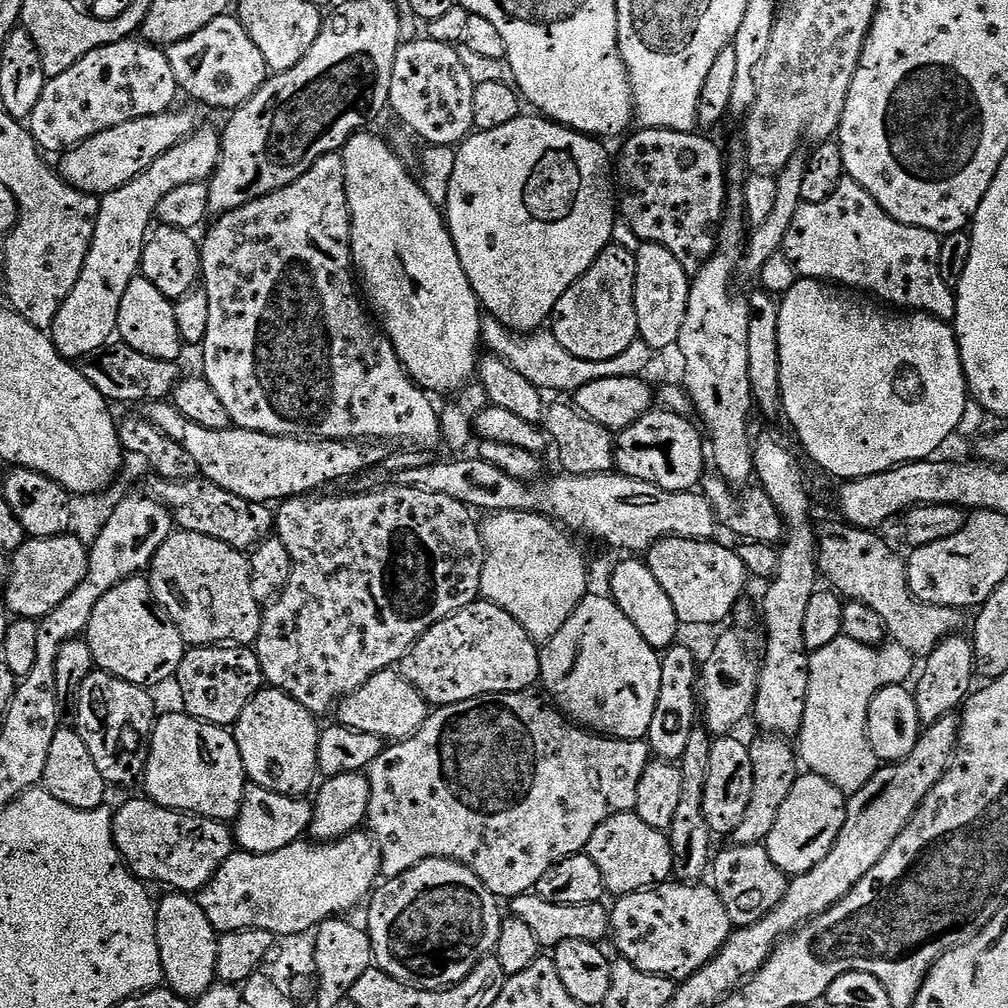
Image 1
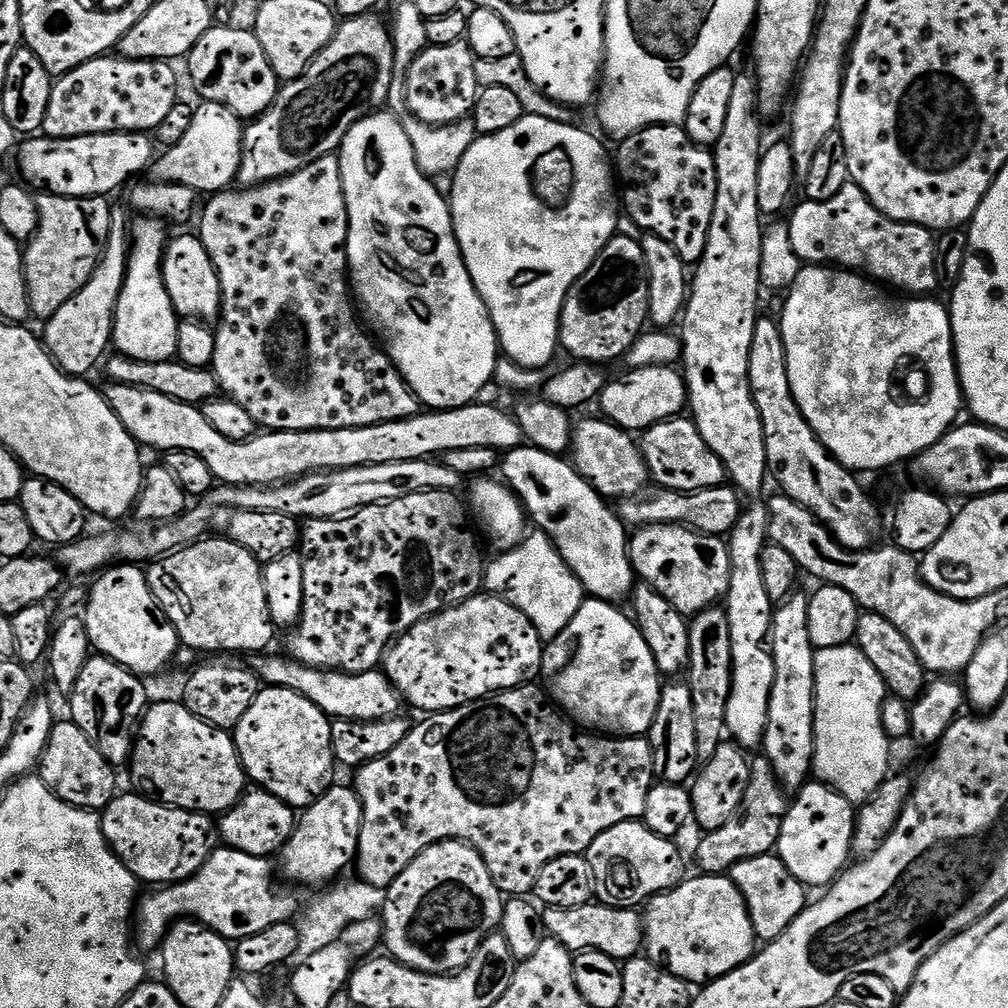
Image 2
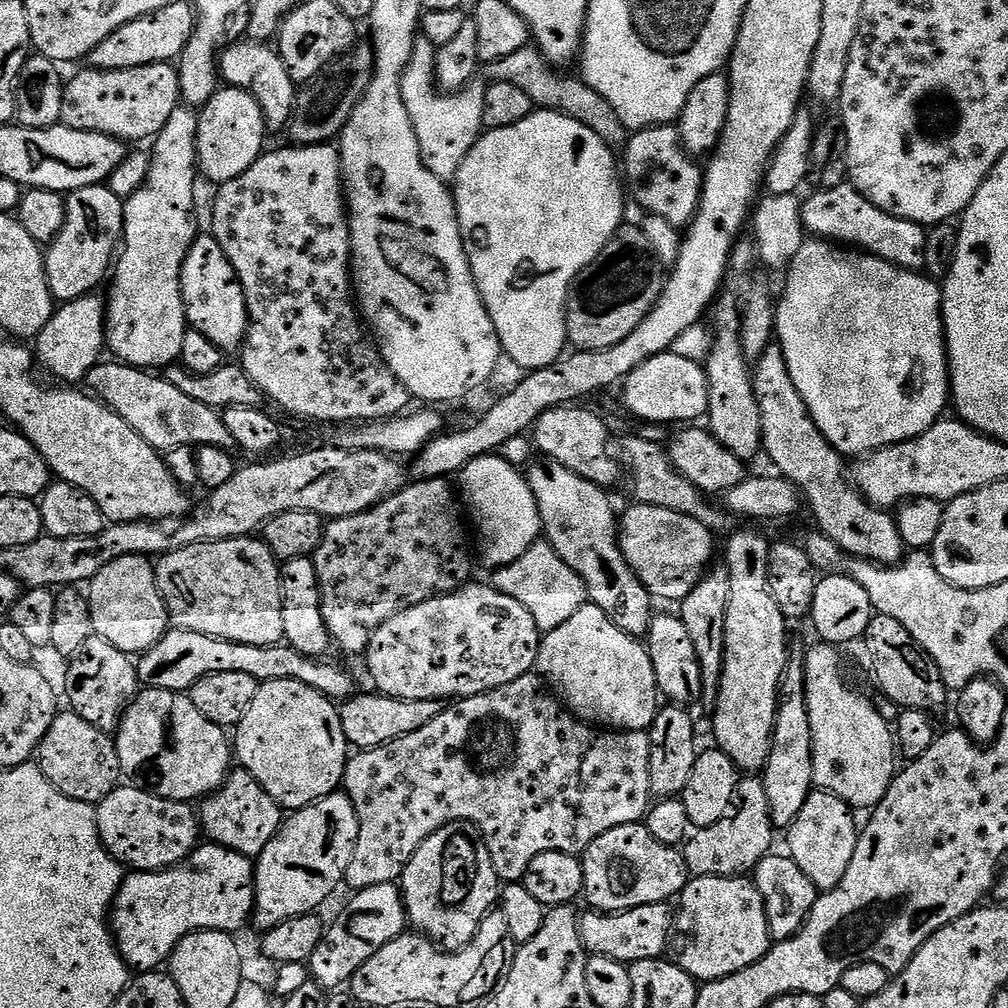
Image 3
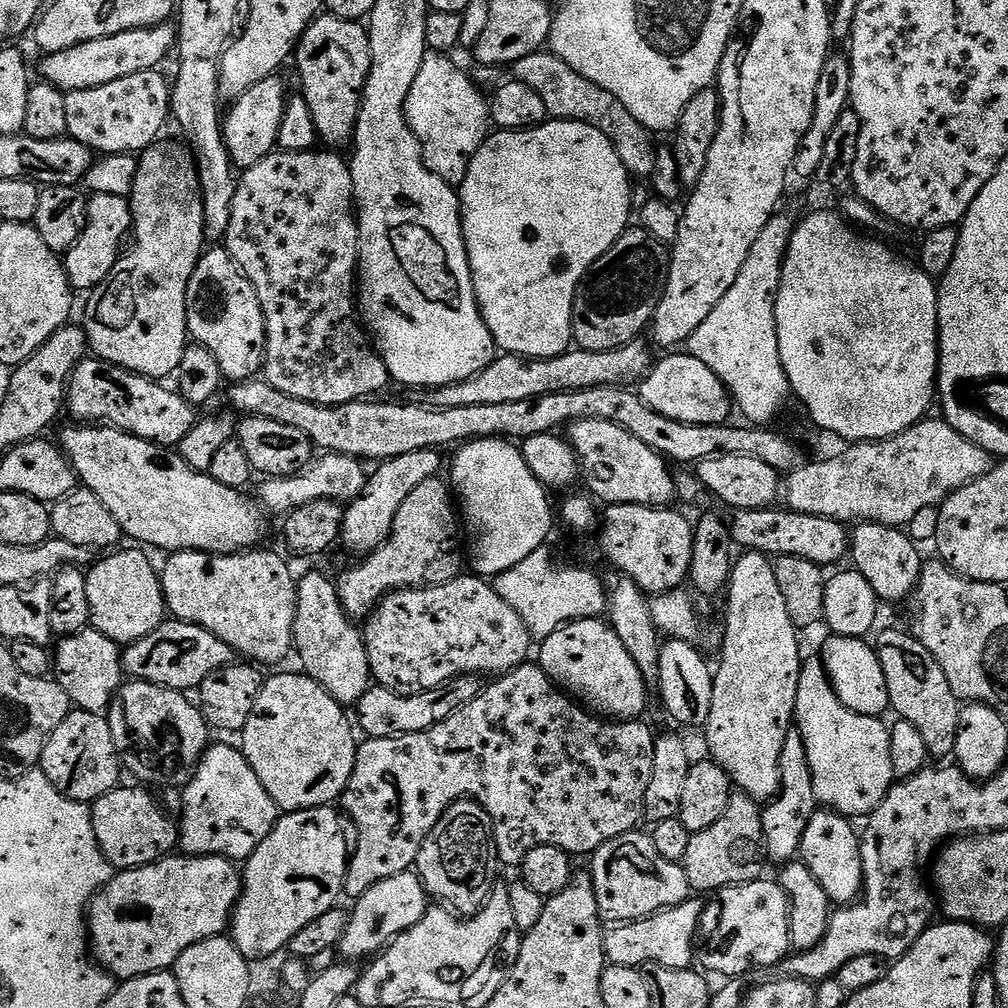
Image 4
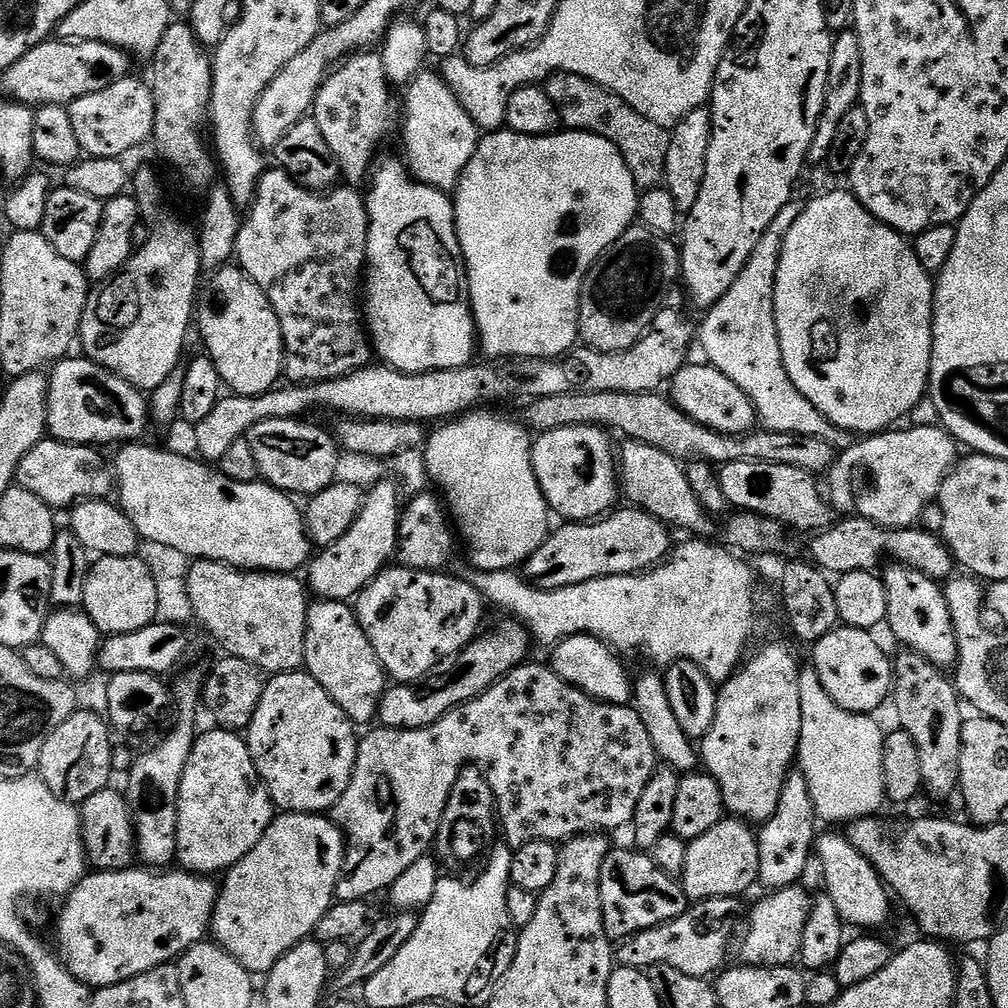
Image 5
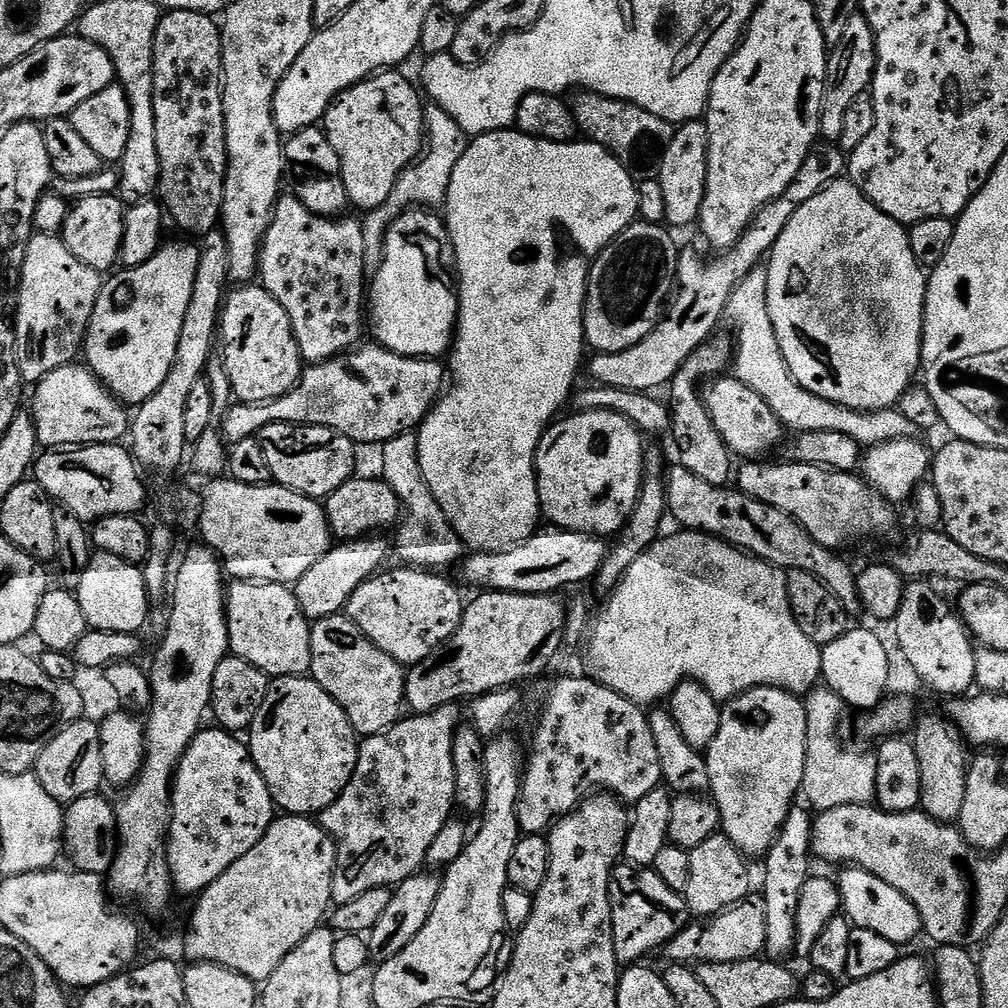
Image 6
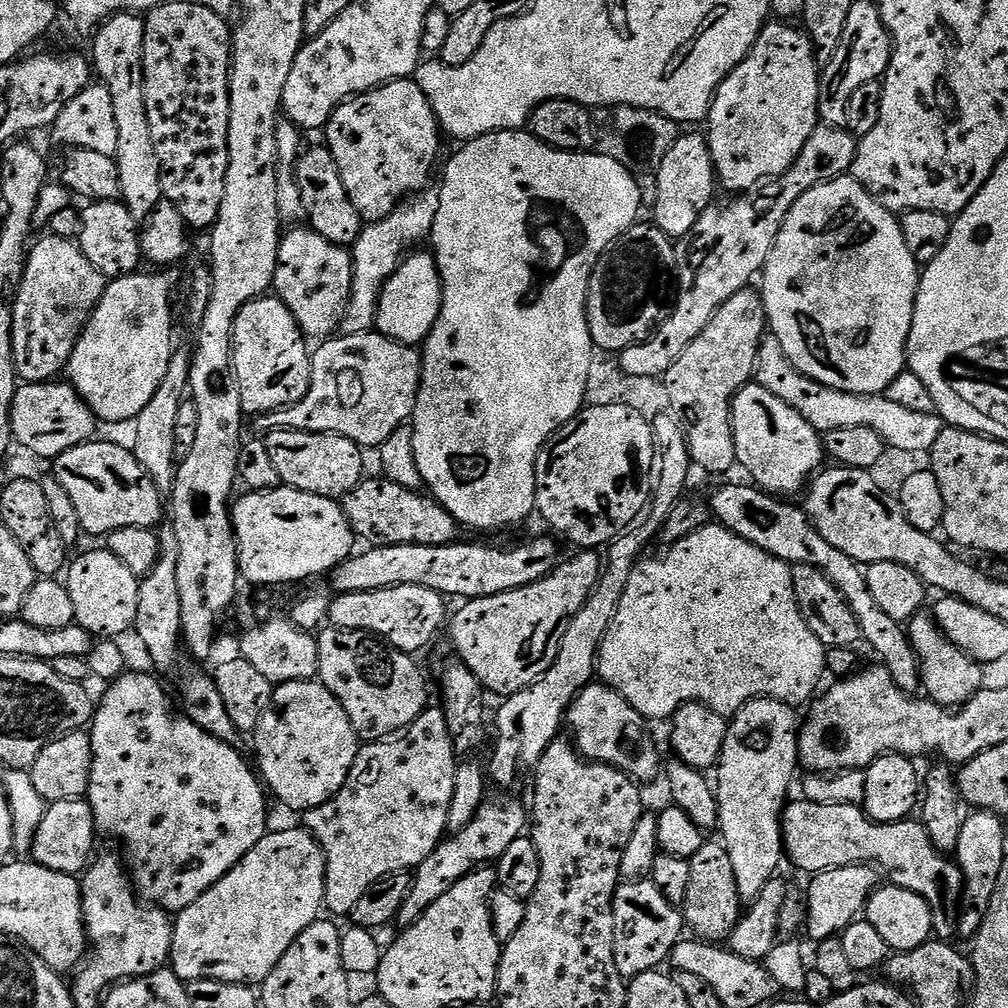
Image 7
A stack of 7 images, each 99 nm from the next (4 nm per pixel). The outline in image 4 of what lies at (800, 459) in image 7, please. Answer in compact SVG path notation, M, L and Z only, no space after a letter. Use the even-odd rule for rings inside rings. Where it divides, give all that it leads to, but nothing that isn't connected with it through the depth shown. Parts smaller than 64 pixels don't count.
M668 354L665 360L657 359L648 369L648 375L640 381L640 397L666 418L674 418L687 424L724 424L727 416L734 412L734 401L724 385L703 362L687 354Z

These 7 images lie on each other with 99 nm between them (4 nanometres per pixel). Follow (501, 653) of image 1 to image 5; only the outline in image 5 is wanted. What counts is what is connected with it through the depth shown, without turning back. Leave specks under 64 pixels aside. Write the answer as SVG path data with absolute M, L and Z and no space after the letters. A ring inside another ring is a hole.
M395 567L384 568L361 589L354 600L354 611L385 673L396 682L415 682L429 675L439 660L455 658L481 635L486 602L459 575Z

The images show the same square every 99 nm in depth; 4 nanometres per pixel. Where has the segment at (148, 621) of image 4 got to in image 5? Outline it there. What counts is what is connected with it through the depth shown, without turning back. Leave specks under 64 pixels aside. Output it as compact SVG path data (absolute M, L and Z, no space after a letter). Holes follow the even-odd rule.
M101 556L89 567L82 608L101 634L117 636L142 630L142 626L155 621L157 607L157 587L154 586L154 578L136 556L126 558Z

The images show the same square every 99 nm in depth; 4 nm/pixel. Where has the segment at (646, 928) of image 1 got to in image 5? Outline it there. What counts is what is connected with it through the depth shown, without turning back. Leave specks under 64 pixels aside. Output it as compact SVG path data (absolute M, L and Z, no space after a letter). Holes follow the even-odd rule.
M800 884L777 888L769 896L769 900L760 900L753 908L751 905L746 916L748 933L740 944L739 963L749 968L787 968L800 954L802 930L806 928L813 901L810 896L808 900L808 892Z

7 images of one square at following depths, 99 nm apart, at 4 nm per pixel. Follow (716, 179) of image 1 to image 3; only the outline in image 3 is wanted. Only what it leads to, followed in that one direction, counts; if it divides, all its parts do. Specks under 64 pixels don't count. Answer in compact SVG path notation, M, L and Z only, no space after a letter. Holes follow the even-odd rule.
M657 126L654 128L642 128L633 131L627 137L626 147L622 156L622 176L626 181L627 191L636 199L636 204L650 216L662 218L675 228L683 229L692 223L692 218L696 214L696 208L700 204L700 192L704 189L704 172L695 159L689 156L684 149L684 143L680 141L679 131L672 126Z

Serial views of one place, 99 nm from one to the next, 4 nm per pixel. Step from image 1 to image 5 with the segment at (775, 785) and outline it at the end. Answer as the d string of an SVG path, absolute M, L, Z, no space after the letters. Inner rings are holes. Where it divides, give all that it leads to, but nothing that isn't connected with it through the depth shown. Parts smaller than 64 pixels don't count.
M725 818L702 834L702 838L688 841L686 866L682 887L689 901L713 900L714 898L743 897L760 878L758 866L757 833L751 823L739 818Z

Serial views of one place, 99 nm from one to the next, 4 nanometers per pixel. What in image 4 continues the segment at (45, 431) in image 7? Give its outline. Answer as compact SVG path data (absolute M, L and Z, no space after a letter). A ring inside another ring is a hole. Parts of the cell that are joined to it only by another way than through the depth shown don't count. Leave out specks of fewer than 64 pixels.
M86 358L72 371L68 383L66 412L76 419L73 421L83 422L88 426L111 426L149 440L151 444L172 448L180 445L182 438L190 434L198 413L193 405L182 399L179 391L171 387L163 388L164 386L148 376L135 376L105 360Z

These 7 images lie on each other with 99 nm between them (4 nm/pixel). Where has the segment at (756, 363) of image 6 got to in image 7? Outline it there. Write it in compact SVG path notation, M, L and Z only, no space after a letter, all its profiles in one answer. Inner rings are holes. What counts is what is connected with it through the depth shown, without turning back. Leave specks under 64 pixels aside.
M774 338L765 339L760 346L755 379L770 394L794 406L794 410L798 410L798 414L802 414L802 418L806 418L806 422L810 422L810 426L814 426L821 434L850 426L866 426L877 432L889 448L931 453L934 442L938 442L938 434L942 434L946 426L943 417L935 411L919 412L908 404L899 404L898 401L891 400L891 395L859 396L853 392L834 390L814 382L810 377L803 376L786 359L780 344Z

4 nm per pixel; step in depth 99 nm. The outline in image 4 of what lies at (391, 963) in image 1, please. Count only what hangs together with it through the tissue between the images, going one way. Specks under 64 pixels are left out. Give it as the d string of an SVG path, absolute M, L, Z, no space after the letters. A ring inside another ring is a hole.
M467 798L455 800L446 810L446 814L442 814L438 826L434 826L434 830L430 830L426 842L422 842L422 850L414 865L414 871L424 884L429 897L437 905L451 910L461 918L475 916L484 907L488 895L492 893L492 889L497 883L496 868L498 869L496 825L492 823L490 814L486 814L486 810L480 803Z

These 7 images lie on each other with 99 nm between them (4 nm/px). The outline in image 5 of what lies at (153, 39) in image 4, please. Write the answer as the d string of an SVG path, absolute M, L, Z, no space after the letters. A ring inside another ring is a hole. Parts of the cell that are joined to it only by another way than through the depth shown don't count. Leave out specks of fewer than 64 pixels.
M49 38L34 46L18 62L2 73L4 92L9 101L29 106L59 104L67 106L86 94L106 90L129 75L129 53L97 40L62 40Z

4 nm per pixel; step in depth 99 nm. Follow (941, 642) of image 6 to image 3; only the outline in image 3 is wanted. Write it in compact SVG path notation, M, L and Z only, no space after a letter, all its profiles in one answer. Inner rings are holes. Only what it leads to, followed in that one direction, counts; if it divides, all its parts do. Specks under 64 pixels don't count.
M779 343L768 345L764 355L759 357L754 364L752 389L758 402L760 411L760 434L762 437L762 452L772 459L772 464L777 473L791 482L800 491L806 508L812 511L816 519L815 527L824 535L829 536L843 552L858 560L868 560L871 564L881 566L895 566L904 559L906 549L902 542L902 534L898 534L895 519L885 509L875 508L869 504L859 491L844 477L844 464L841 453L833 448L832 444L818 430L808 413L806 402L802 394L798 394L798 386L794 386L794 378L790 378L790 370L784 361L784 352Z

